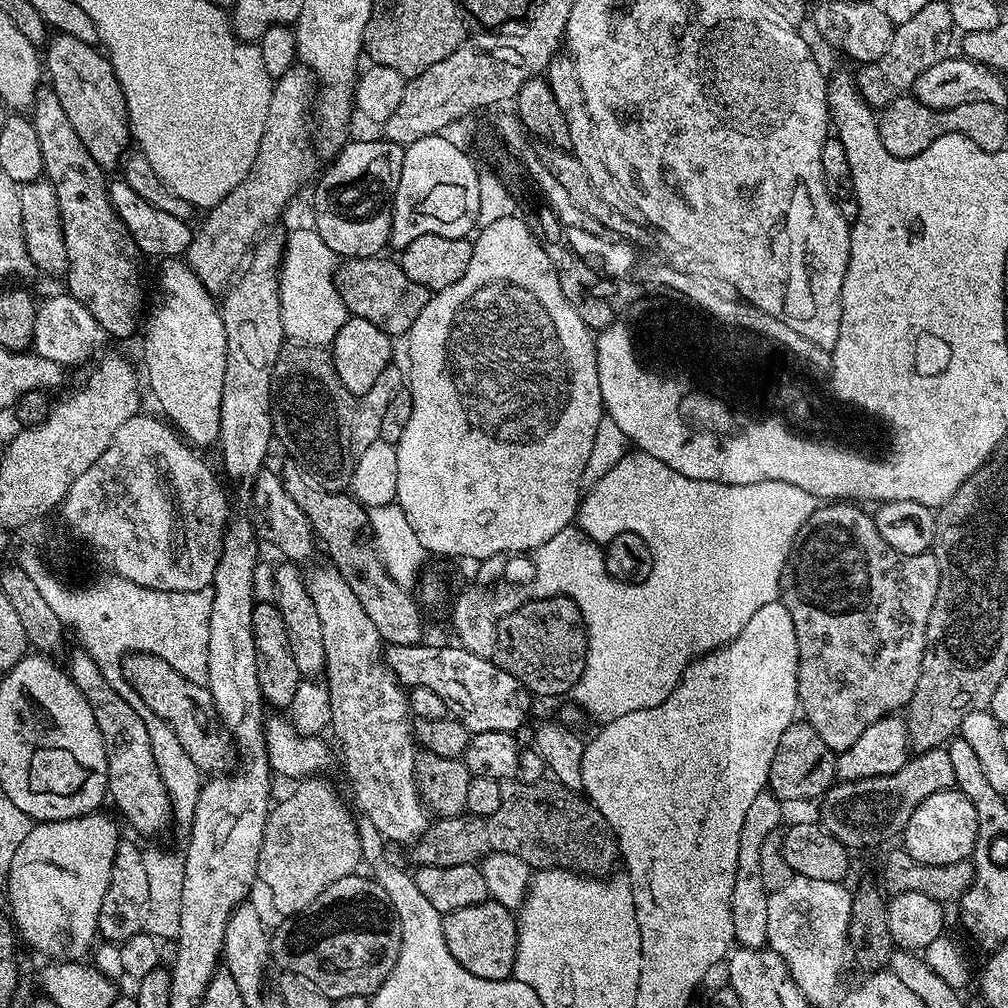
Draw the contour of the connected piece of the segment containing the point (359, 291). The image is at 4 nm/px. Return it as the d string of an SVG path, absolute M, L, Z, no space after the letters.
M380 256L341 259L333 271L332 281L351 315L366 318L366 322L374 322L378 330L399 338L414 326L414 318L422 314L422 306L426 306L430 293L427 288L418 286L418 282L410 282L395 259L384 259Z

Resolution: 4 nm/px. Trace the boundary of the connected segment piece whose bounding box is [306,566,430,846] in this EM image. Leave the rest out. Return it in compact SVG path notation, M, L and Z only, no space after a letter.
M335 566L329 568L316 568L312 573L308 572L306 576L308 593L310 598L314 598L314 607L318 609L318 618L322 622L322 642L326 642L326 662L324 669L326 671L326 683L328 693L330 694L330 714L332 722L330 725L331 735L336 735L336 740L340 743L340 752L344 755L344 772L348 775L348 784L352 787L352 796L356 799L355 807L361 808L363 819L368 820L374 825L378 831L384 836L385 841L392 842L394 840L398 844L404 846L411 845L412 841L417 840L430 823L430 813L424 807L418 790L416 789L416 779L414 778L414 758L416 757L418 748L412 738L412 720L408 710L408 698L406 689L403 684L396 680L396 675L388 668L388 663L384 661L382 651L382 641L378 630L374 630L374 622L370 622L370 617L366 614L366 610L362 610L362 602L358 602L358 597L354 595L354 590L350 590L350 582L346 580L343 573Z

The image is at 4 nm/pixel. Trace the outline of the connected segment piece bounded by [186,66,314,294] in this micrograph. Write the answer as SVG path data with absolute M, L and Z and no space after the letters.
M292 66L272 85L272 93L270 94L270 110L266 110L266 126L262 130L262 142L258 142L258 154L254 158L254 166L250 166L250 170L246 174L246 178L242 178L242 182L238 182L238 186L234 186L234 190L230 190L230 194L226 194L226 198L222 198L214 207L207 209L204 221L197 227L192 234L192 241L186 253L186 263L191 268L192 273L202 282L202 286L213 294L220 294L225 291L233 283L234 277L241 271L242 265L245 263L246 257L249 255L250 249L261 239L263 228L268 228L283 212L299 188L300 183L304 180L304 163L308 160L308 120L310 124L310 109L314 104L314 78L307 68L303 66Z

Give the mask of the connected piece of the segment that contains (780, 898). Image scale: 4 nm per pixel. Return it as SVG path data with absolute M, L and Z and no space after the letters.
M793 875L780 889L768 897L766 912L767 947L784 960L794 982L808 999L809 1005L816 1006L823 1000L832 1000L839 994L840 975L844 972L844 956L849 955L848 927L850 926L850 906L853 893L844 889L843 883L822 882L818 878Z

